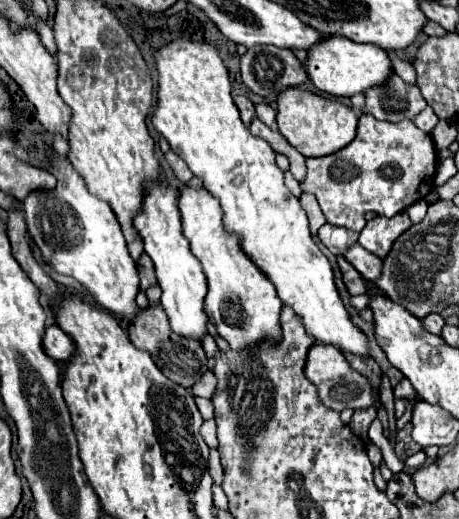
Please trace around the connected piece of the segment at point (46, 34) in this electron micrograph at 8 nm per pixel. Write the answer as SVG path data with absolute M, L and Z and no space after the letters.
M38 24L38 32L40 32L40 40L42 40L44 48L54 56L54 54L56 54L56 44L54 44L52 28L50 28L48 24Z

